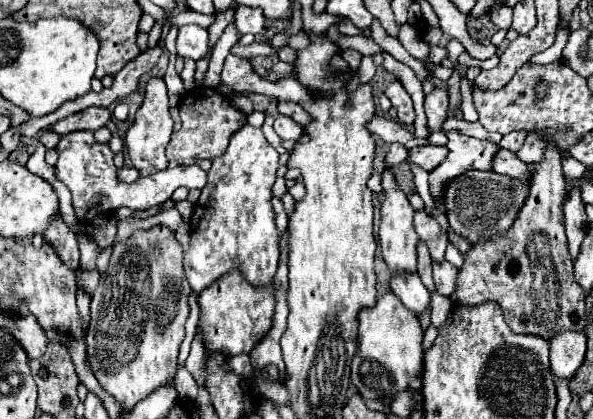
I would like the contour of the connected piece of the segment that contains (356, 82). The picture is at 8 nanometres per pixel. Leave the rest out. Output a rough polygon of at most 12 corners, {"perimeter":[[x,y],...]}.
{"perimeter":[[363,56],[355,78],[347,82],[347,92],[357,90],[373,78],[377,66],[371,56]]}

